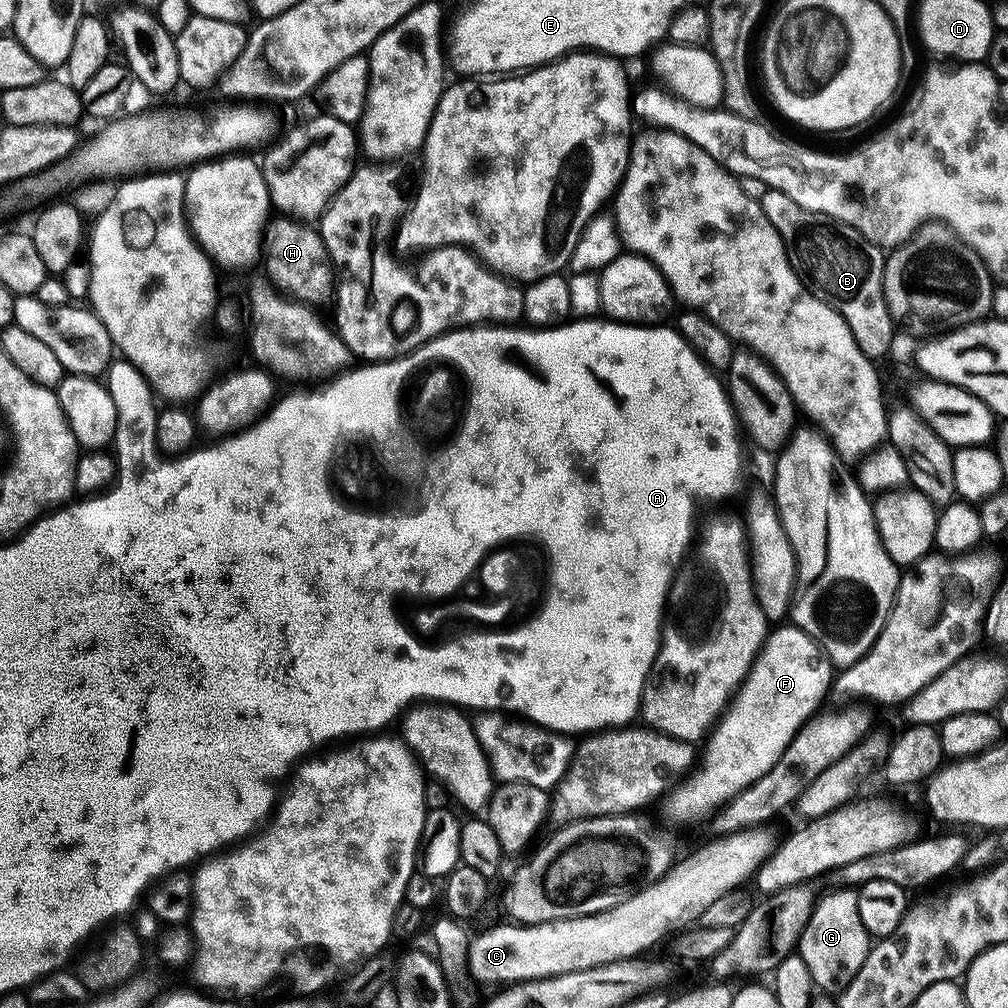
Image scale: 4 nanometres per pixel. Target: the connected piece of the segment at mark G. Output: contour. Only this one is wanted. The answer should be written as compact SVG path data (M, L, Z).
M837 887L837 892L828 892L815 901L815 908L800 934L798 954L810 970L813 985L821 993L839 994L862 970L870 947L866 926L862 926L862 914L858 914L858 895L851 887Z

